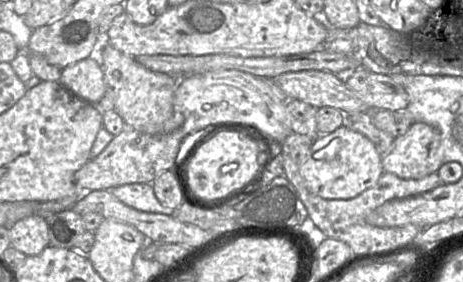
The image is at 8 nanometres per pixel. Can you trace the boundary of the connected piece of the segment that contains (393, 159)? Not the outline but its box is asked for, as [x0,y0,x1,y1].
[382,122,442,179]

